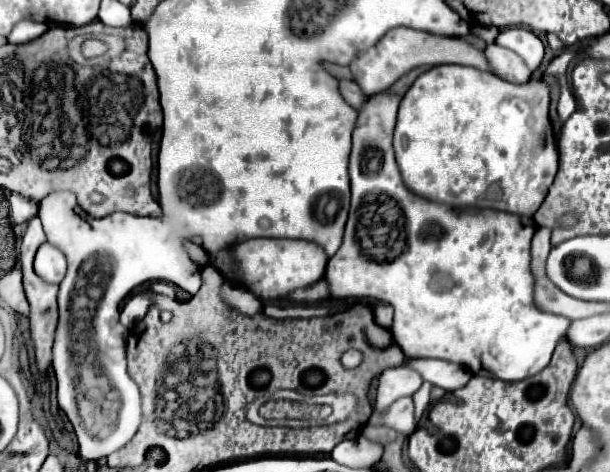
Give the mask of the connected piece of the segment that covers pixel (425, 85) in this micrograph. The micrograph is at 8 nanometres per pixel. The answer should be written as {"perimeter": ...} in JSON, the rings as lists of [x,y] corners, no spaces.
{"perimeter":[[[442,64],[416,78],[404,94],[394,130],[394,152],[404,184],[414,194],[452,208],[494,208],[534,216],[558,172],[558,148],[548,118],[550,84],[530,78],[524,84],[500,80],[472,66]]]}

